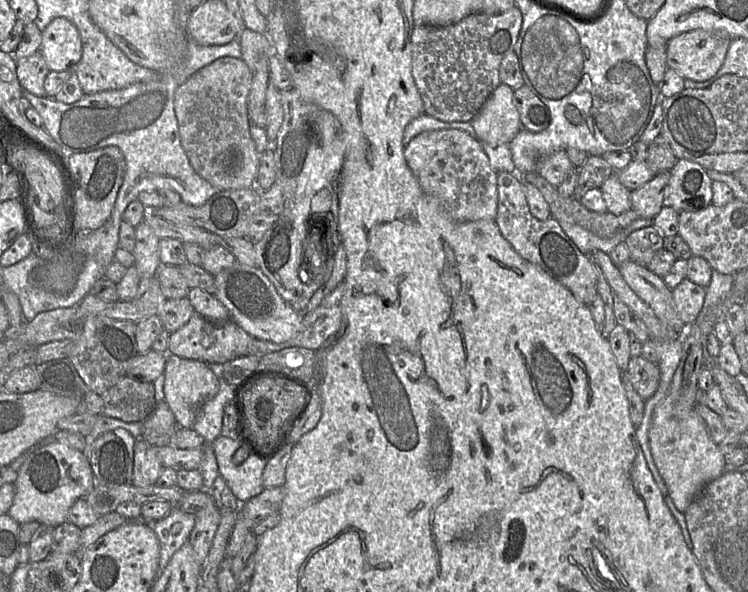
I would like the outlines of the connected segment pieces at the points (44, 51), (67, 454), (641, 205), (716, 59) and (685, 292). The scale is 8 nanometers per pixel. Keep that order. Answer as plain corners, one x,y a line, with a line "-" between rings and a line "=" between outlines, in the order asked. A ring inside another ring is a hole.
55,18
42,31
39,51
50,71
73,71
83,52
78,29
66,18
=
59,442
35,446
30,457
18,470
15,495
8,514
19,524
37,521
57,527
67,522
73,504
93,490
96,478
88,457
75,448
=
670,171
656,174
643,186
631,191
631,205
639,218
653,219
664,206
664,191
=
702,30
681,33
666,45
667,65
685,80
709,80
721,68
731,41
731,37
721,33
=
684,279
672,289
672,296
681,321
684,324
691,324
704,306
706,289

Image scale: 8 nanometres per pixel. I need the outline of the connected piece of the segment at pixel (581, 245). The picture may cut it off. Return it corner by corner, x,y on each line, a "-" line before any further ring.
565,221
558,222
563,231
574,242
579,250
587,255
591,255
591,253
595,250
600,250
608,254
617,244
623,242
627,237
623,232
618,232
611,238
600,239
600,237
594,233
577,224
572,224

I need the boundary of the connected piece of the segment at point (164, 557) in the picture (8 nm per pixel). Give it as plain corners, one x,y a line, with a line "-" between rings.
175,507
169,515
152,524
160,544
159,573
164,570
173,554
187,541
195,524
195,514

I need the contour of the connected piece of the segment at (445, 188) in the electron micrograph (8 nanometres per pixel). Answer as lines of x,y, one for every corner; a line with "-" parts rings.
460,129
430,130
404,146
405,160
425,193
438,200
457,222
494,220
498,210
497,172
490,165
483,144

